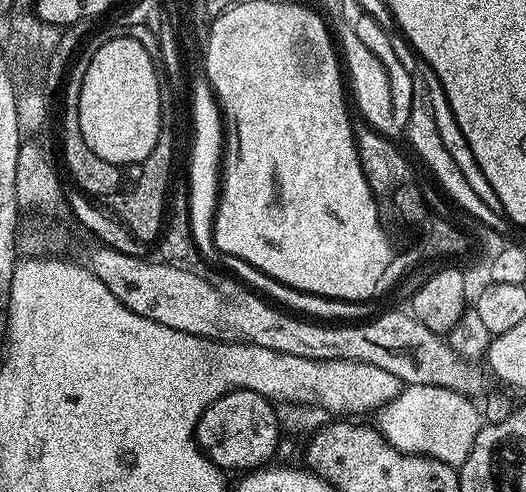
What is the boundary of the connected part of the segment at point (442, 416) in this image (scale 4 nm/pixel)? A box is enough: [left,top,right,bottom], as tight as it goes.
[375,385,483,469]

